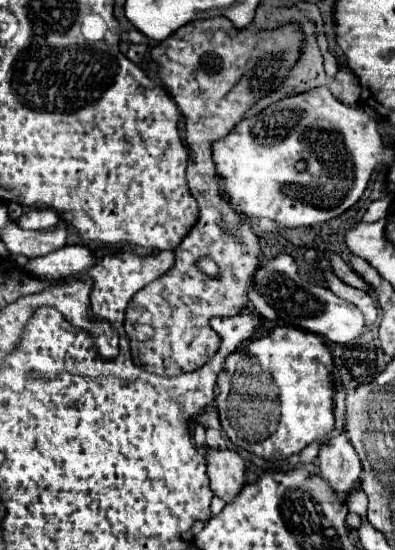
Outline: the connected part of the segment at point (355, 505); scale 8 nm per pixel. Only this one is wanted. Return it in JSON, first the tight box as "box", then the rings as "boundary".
{"box":[346,486,368,521],"boundary":[[[361,486],[353,488],[353,492],[349,492],[348,499],[346,501],[349,512],[357,513],[363,520],[367,521],[367,504],[368,498]]]}

